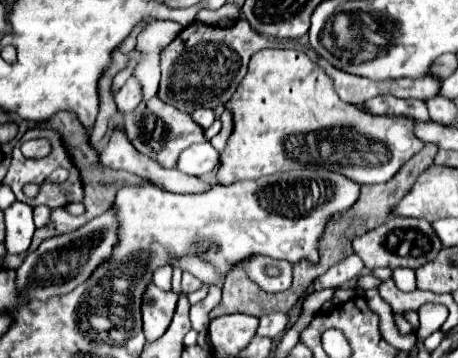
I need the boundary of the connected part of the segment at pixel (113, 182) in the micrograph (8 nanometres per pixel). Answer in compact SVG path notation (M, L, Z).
M58 112L56 116L52 116L48 122L44 122L44 126L48 128L54 128L60 132L66 148L70 150L72 154L72 160L74 164L80 168L80 174L82 174L82 184L84 184L84 206L86 206L86 214L82 214L84 218L92 220L96 218L100 212L104 212L108 208L108 204L112 204L114 200L114 194L118 192L118 188L122 186L128 186L128 184L142 184L144 180L128 174L128 172L122 172L122 170L110 170L106 166L100 164L100 158L98 158L98 150L94 150L88 142L88 132L86 128L80 124L80 120L76 118L74 112Z

